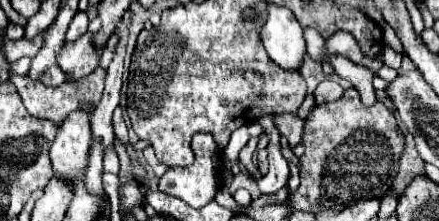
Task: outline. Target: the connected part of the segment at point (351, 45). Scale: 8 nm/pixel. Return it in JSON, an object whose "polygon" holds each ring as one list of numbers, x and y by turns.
{"polygon":[[338,31,330,39,326,39,326,55,342,55,342,57,348,57,350,61,360,63,360,65,366,65,372,71,378,71,382,67,380,55,378,57,366,57,366,55,362,55,358,51,356,39,350,33,346,33,346,31]]}

